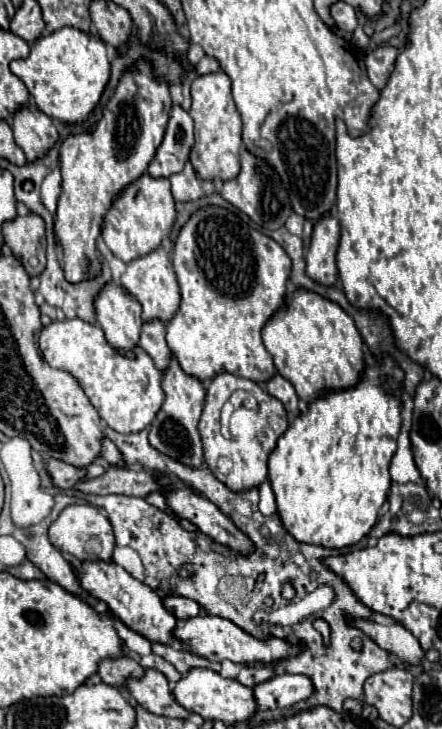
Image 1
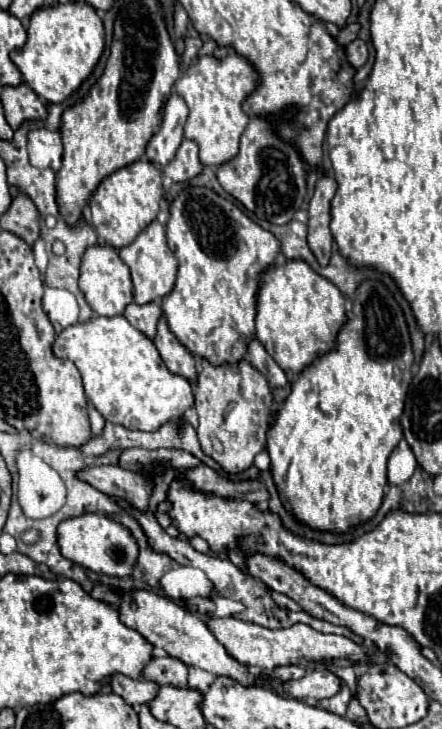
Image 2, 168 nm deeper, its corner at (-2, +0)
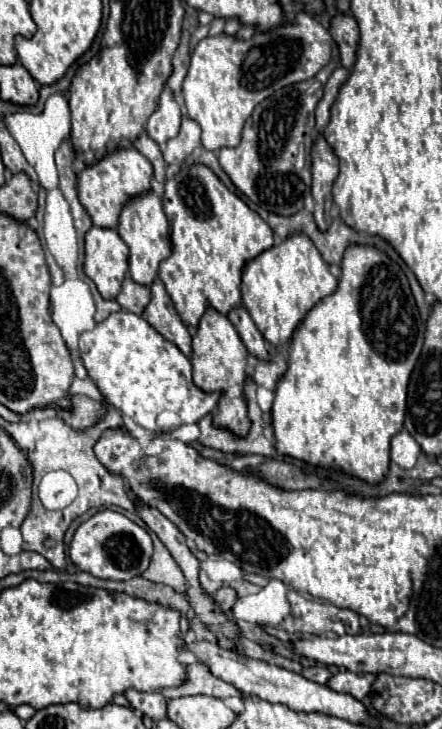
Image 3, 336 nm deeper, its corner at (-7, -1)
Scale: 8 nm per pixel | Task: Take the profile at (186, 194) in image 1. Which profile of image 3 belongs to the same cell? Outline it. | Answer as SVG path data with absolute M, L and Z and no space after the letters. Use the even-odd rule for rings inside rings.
M183 115L181 131L175 139L169 139L163 145L163 157L167 165L185 165L191 159L191 153L201 145L201 129L193 119Z

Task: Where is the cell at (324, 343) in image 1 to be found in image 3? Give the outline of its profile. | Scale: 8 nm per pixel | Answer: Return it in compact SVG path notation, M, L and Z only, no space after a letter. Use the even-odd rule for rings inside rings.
M293 235L281 245L263 251L259 257L247 263L243 271L243 305L265 341L273 347L289 345L295 327L305 319L307 311L321 299L331 295L337 287L337 279L331 275L321 253L315 249L309 237Z

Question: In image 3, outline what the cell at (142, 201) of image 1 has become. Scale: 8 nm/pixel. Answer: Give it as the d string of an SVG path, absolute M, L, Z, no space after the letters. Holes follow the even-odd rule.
M123 147L123 149L117 149L113 155L103 157L97 165L85 167L77 181L77 191L83 207L93 219L93 225L105 227L105 229L117 229L123 207L131 199L147 195L151 191L151 179L153 179L151 161L143 157L137 149Z

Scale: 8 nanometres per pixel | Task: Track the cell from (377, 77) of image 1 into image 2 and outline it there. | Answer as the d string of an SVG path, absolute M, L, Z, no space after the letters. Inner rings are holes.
M362 38L352 40L352 42L346 46L346 58L348 58L348 62L350 62L354 68L364 66L366 60L368 60L368 44L366 44Z

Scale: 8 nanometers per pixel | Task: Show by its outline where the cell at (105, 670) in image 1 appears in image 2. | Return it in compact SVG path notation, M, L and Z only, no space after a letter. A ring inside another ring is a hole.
M114 674L112 680L110 680L110 686L112 686L112 692L122 696L130 706L134 704L150 704L156 694L158 694L158 686L150 680L132 680L128 676L122 676L122 674Z

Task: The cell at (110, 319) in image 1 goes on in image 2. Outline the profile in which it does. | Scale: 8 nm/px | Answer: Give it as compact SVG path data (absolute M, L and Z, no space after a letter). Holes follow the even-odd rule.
M94 244L86 248L82 262L80 262L80 290L86 296L86 302L98 316L118 316L124 314L124 308L134 300L132 298L132 280L128 266L120 260L118 250L108 244Z

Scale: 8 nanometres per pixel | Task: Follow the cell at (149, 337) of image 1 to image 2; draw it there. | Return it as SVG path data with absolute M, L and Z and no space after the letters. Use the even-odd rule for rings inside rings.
M154 300L154 302L148 302L148 304L142 304L138 306L136 302L132 302L130 306L126 306L124 310L124 316L126 320L138 328L140 332L144 332L148 338L154 338L156 334L156 324L158 324L158 318L162 314L162 308L160 308L160 302Z

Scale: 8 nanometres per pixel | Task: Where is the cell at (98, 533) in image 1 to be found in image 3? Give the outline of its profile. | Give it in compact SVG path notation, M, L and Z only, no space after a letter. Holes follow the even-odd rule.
M109 509L99 511L97 515L81 523L69 545L69 557L79 571L91 573L99 579L113 579L113 581L127 581L143 575L143 571L149 567L151 551L153 543L149 533L131 519L127 519L125 515Z

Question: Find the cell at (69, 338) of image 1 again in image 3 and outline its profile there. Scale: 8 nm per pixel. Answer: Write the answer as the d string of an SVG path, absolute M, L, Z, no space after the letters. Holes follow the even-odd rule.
M127 311L111 313L105 321L97 323L95 329L79 335L79 353L91 381L97 385L97 389L107 399L107 403L111 403L115 409L119 409L121 413L125 413L145 429L157 433L171 432L185 423L197 423L203 415L211 413L217 407L219 395L203 393L199 391L199 387L195 387L191 379L191 361L173 343L163 339L139 315Z

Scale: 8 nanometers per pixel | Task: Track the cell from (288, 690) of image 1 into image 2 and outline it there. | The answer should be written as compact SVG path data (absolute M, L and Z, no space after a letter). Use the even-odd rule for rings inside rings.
M322 668L322 670L310 670L302 680L292 680L292 682L284 684L280 692L282 694L290 692L292 698L296 698L296 700L306 698L306 696L324 700L324 698L338 694L340 688L342 688L342 680L334 672Z

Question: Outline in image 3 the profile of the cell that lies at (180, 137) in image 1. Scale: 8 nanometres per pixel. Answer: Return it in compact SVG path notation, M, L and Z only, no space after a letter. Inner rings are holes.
M165 89L159 97L159 109L147 121L145 131L157 145L165 145L169 139L179 135L181 119L183 119L183 107L175 101L173 93Z

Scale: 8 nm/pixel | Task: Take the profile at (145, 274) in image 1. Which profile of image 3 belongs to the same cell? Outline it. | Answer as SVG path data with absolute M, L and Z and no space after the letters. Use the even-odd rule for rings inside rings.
M151 191L143 197L131 199L131 203L127 203L127 207L121 211L117 233L121 235L121 239L129 247L129 275L131 275L131 279L139 285L151 287L153 281L157 279L161 261L171 255L169 223L163 213L163 205L161 205L159 197Z

